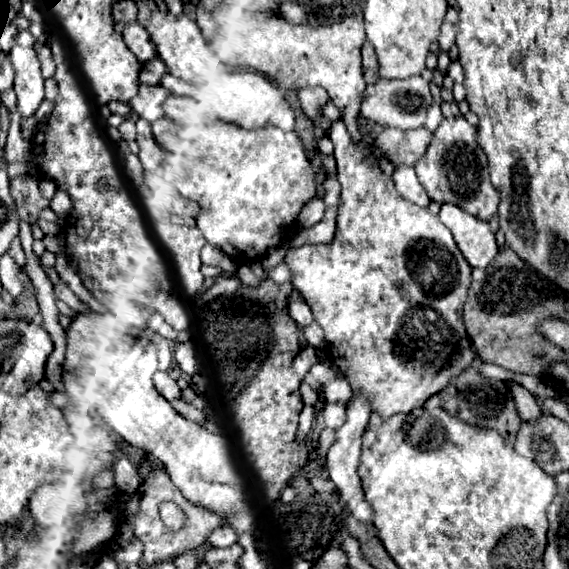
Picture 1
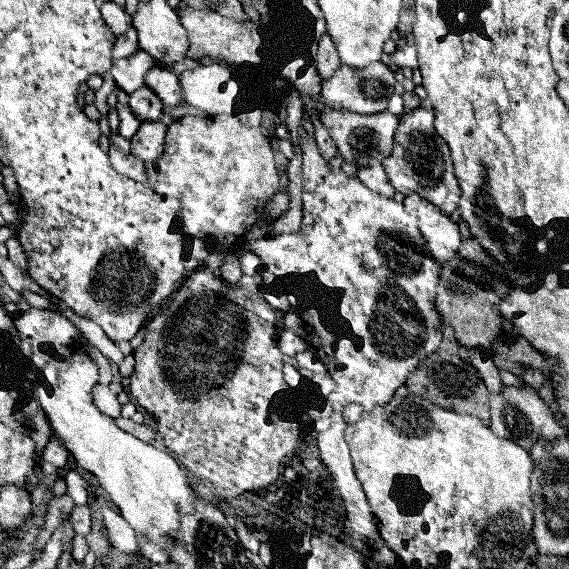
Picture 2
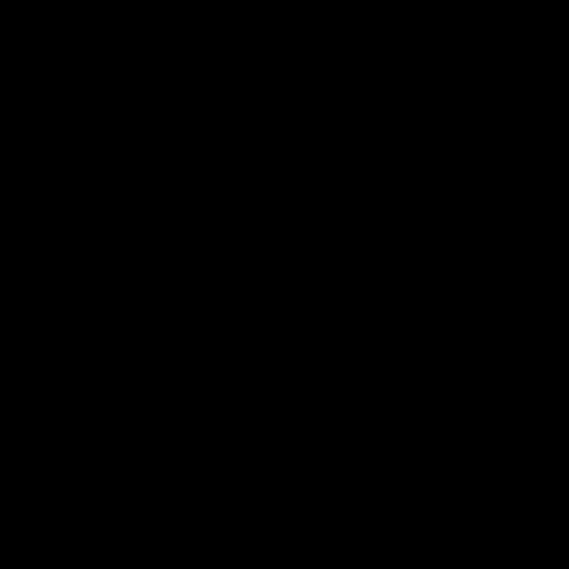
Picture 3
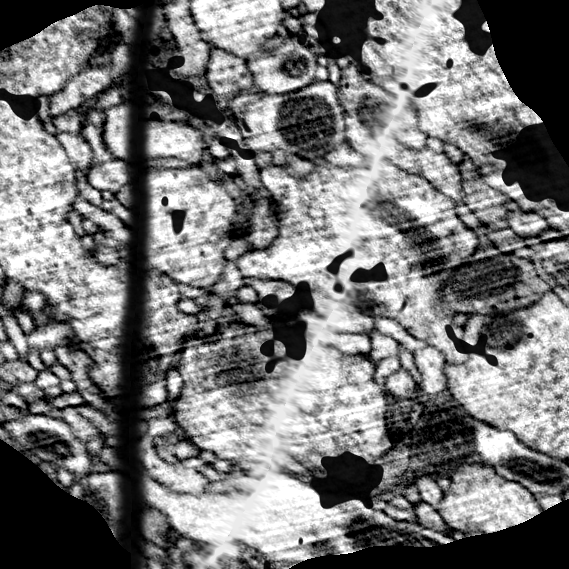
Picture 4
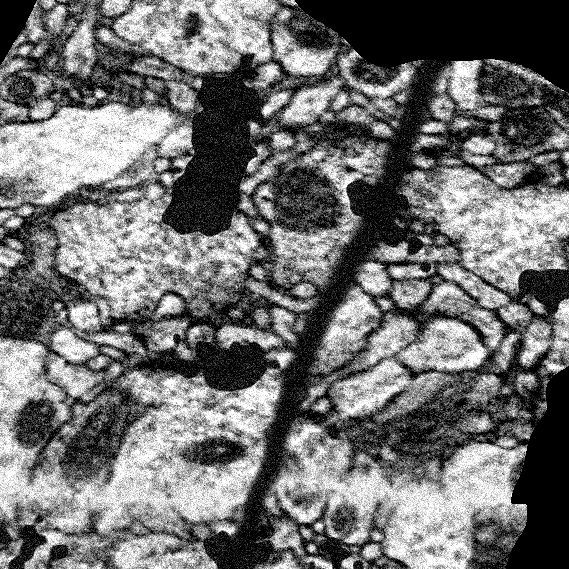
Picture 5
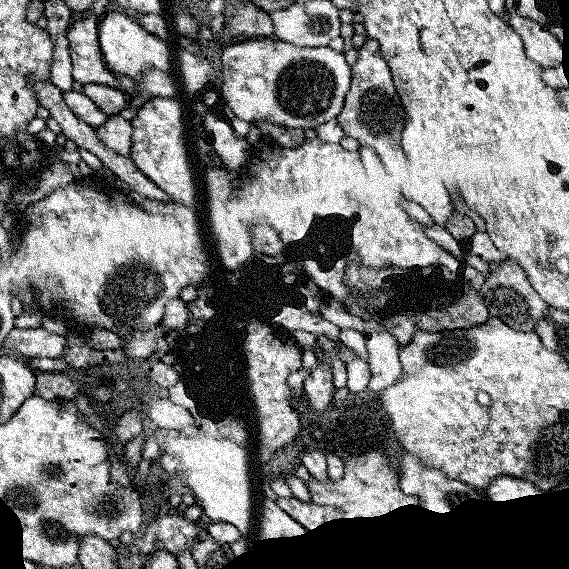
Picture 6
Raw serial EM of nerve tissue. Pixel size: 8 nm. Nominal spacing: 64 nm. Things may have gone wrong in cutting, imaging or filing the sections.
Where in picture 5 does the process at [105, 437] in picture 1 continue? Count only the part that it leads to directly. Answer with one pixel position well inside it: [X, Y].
[181, 98]

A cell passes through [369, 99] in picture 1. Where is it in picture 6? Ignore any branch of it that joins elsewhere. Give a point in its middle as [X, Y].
[312, 24]

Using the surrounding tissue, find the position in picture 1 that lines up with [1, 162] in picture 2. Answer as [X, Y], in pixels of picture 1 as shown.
[52, 169]

